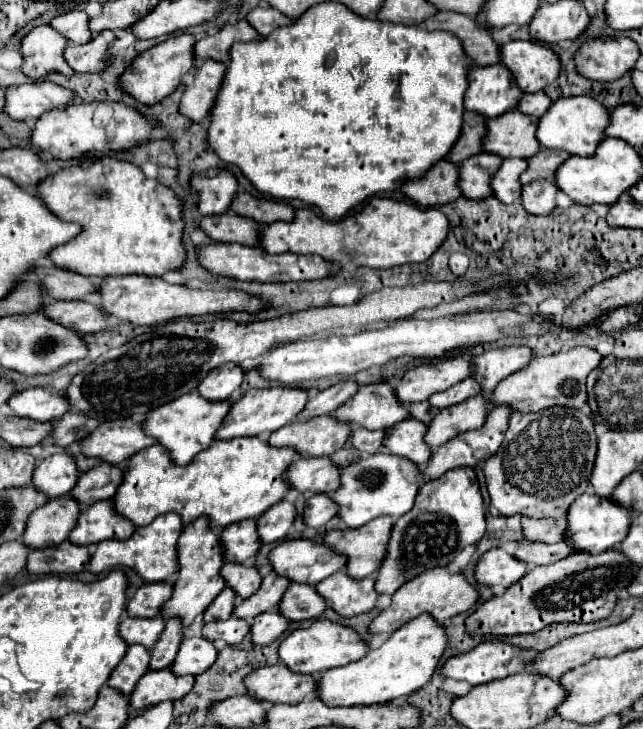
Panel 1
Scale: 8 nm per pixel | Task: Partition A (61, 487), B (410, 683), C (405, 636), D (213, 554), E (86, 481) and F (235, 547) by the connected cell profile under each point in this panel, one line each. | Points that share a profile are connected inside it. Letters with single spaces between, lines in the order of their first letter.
A
B C
D
E
F

